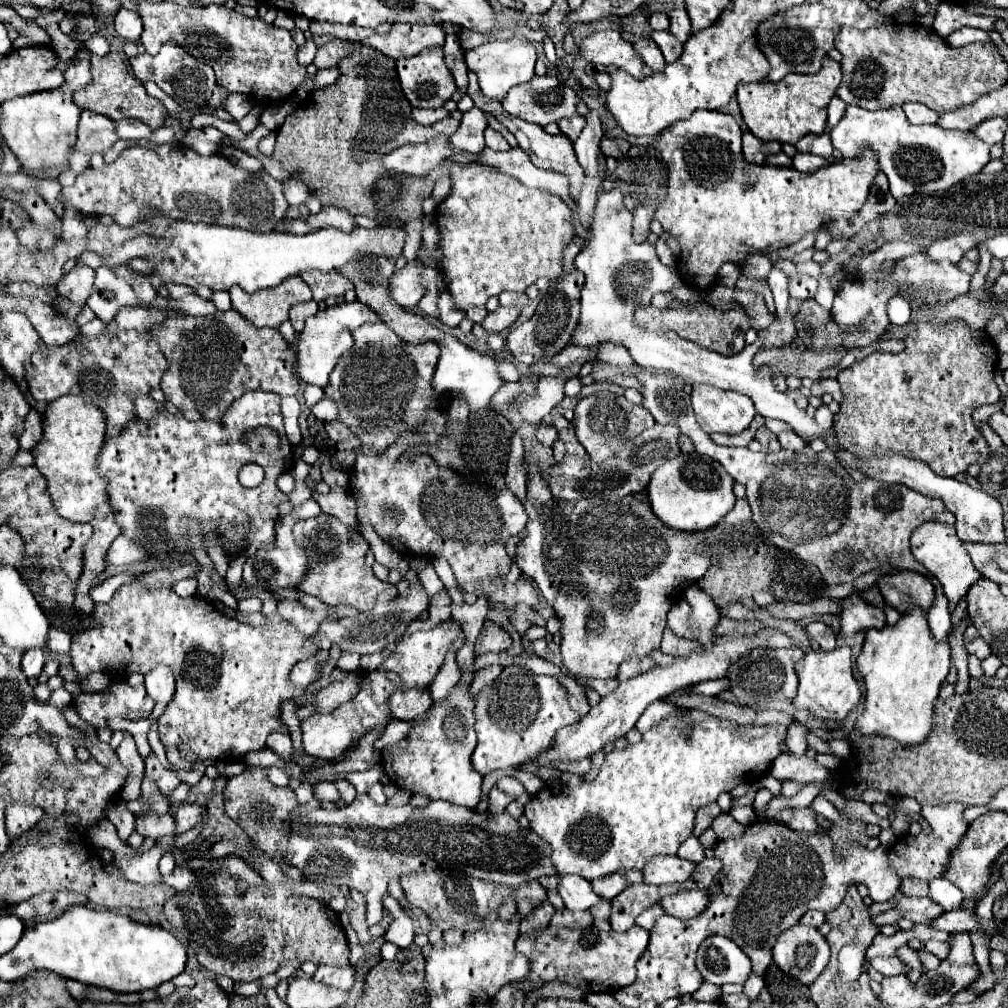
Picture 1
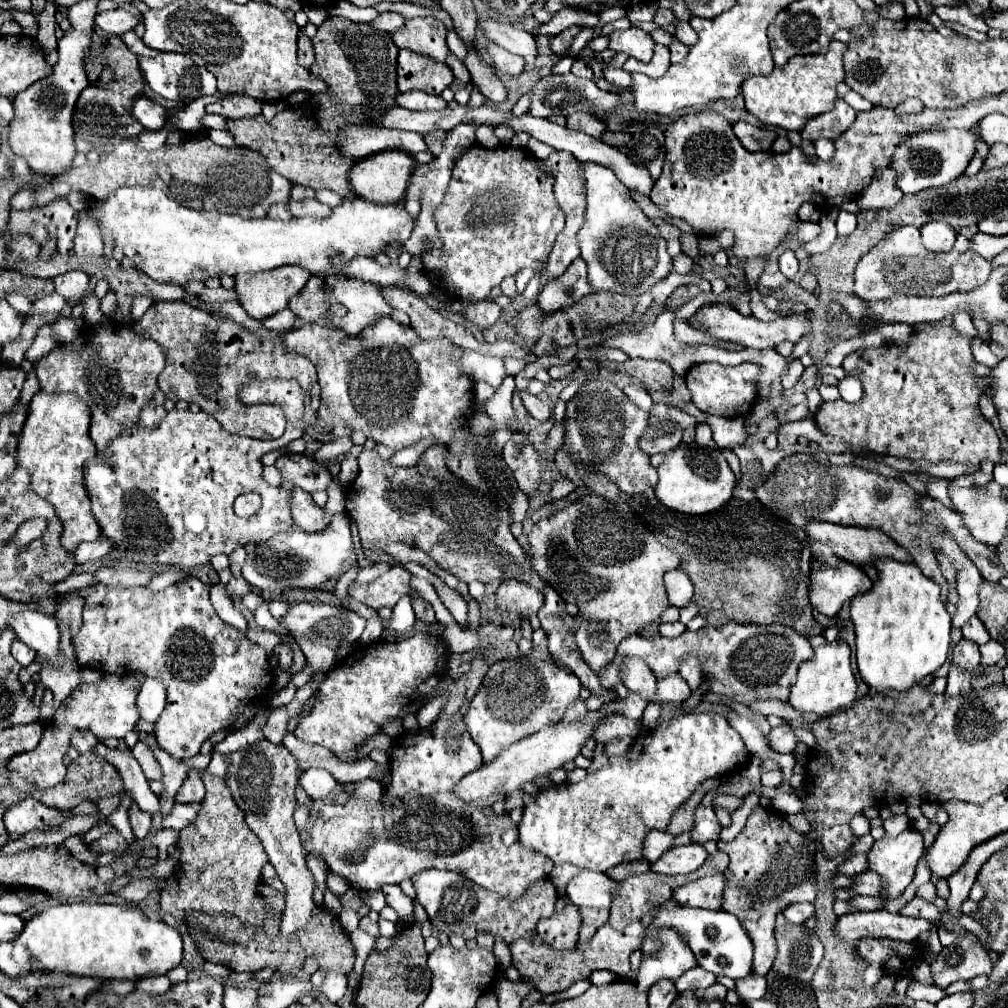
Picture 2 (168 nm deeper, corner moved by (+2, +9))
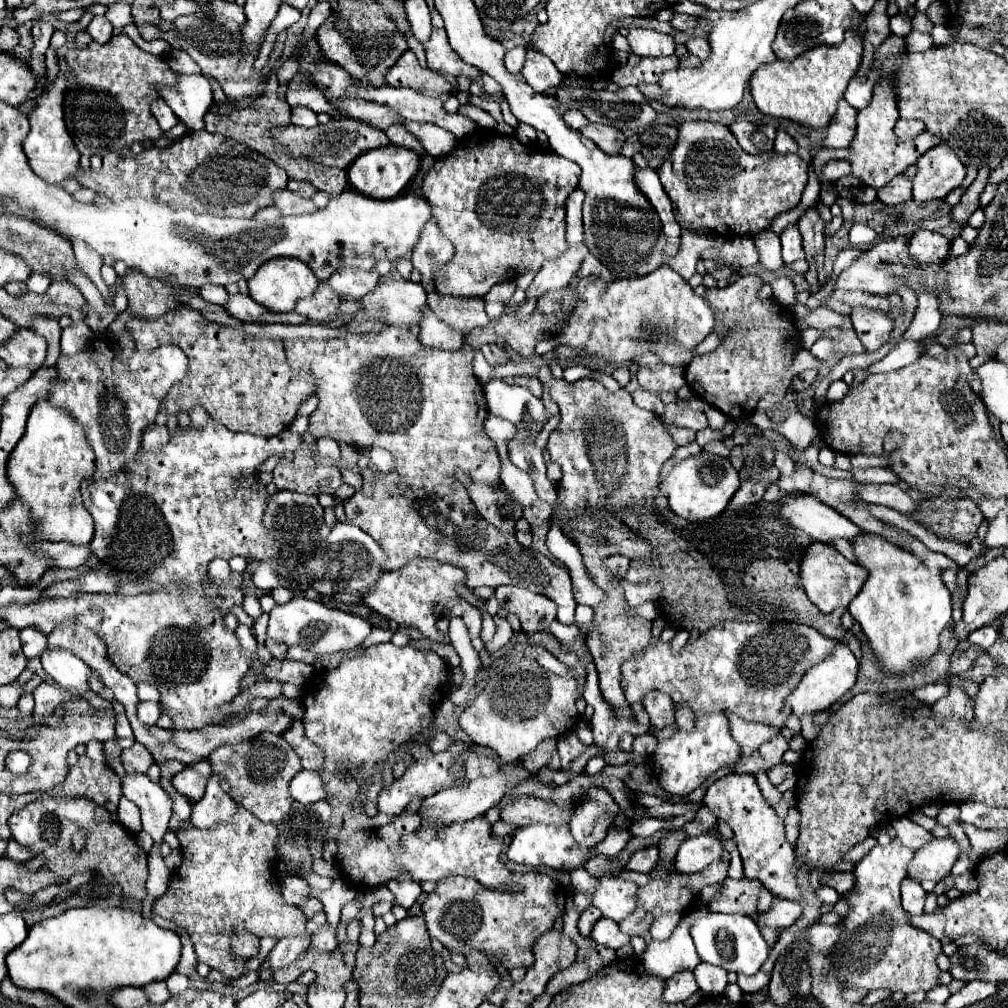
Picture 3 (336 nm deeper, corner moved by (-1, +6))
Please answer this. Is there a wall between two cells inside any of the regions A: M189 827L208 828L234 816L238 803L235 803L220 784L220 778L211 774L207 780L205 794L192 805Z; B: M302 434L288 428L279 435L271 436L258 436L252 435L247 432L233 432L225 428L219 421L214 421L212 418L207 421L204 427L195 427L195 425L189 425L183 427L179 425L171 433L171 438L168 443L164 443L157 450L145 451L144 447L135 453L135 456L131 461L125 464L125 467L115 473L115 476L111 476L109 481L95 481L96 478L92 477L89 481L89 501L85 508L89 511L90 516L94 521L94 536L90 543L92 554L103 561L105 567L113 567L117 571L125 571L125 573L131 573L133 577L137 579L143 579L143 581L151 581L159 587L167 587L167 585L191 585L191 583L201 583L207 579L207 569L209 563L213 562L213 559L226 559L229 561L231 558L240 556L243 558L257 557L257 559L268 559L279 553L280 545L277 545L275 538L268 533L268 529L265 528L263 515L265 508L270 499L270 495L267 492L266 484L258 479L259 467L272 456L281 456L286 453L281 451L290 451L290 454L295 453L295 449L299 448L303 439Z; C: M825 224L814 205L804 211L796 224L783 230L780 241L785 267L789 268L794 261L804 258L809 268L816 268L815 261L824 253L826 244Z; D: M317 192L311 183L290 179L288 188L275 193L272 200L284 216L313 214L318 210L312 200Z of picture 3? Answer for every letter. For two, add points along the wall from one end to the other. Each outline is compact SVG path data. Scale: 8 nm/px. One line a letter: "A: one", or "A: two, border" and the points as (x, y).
A: one
B: one
C: two, border (796, 223), (800, 233), (804, 257)
D: two, border (288, 187), (292, 192), (311, 199)

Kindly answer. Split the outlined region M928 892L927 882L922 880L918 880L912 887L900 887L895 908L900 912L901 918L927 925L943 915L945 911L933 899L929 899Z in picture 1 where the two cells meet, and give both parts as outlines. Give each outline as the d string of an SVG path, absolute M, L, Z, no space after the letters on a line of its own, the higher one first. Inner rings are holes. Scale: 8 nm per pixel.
M918 880L912 887L900 887L900 893L910 897L924 897L928 896L929 887L927 882Z
M898 893L895 908L900 912L901 918L924 925L938 919L945 912L938 903L934 903L934 900L929 899L928 896L910 897L901 893Z

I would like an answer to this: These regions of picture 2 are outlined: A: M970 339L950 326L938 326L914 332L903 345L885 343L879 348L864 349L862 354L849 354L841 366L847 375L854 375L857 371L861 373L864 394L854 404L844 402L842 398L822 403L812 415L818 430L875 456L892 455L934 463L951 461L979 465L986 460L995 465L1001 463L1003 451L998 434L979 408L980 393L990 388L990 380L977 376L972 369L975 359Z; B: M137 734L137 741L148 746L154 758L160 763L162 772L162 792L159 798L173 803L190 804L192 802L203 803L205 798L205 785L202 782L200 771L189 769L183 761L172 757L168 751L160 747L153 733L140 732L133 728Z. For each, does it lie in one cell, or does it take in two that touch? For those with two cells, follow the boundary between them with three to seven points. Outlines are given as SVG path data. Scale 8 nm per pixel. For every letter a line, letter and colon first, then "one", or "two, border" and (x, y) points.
A: one
B: two, border (189, 769), (175, 794), (175, 802)

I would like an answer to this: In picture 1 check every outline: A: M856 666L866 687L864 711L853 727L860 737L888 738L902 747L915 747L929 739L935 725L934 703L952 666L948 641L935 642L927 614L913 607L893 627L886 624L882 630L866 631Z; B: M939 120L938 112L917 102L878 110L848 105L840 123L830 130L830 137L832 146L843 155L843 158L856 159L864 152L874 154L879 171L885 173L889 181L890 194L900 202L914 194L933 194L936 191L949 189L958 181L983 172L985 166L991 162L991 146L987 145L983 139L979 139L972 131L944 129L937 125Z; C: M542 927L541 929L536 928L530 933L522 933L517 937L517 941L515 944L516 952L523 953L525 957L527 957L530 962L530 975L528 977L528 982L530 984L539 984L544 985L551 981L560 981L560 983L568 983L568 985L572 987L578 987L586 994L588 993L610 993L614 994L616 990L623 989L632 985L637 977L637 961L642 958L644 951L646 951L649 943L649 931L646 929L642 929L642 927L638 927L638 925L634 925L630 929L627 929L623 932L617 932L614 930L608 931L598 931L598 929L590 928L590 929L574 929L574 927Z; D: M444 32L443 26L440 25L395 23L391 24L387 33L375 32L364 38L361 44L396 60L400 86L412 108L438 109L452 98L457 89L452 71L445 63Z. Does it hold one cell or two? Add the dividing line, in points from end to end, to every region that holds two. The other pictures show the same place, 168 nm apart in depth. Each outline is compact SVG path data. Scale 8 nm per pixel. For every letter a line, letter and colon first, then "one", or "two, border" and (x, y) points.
A: one
B: two, border (901, 106), (900, 108), (903, 113), (912, 123), (936, 124)
C: one
D: two, border (442, 46), (428, 46), (412, 56), (400, 57), (396, 60)

